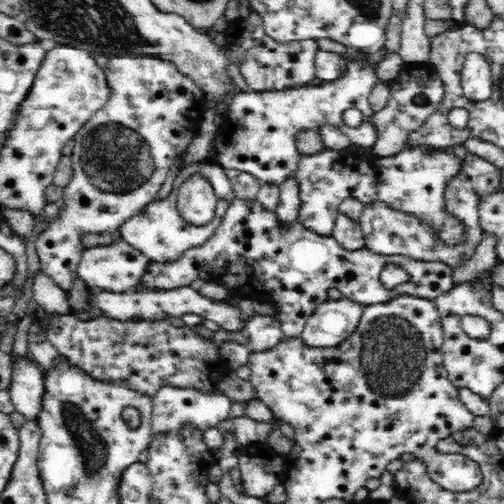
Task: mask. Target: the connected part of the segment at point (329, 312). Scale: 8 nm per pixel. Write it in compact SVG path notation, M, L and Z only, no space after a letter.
M342 297L320 304L308 318L300 340L310 349L334 349L356 330L364 306Z

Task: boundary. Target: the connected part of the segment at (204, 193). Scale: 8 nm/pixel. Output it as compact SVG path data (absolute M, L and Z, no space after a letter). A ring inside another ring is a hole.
M192 175L176 193L177 210L186 222L194 226L206 226L215 217L215 198L208 179Z

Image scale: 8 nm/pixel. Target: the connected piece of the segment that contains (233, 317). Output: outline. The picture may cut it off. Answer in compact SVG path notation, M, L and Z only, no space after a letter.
M191 286L163 291L150 288L143 290L134 289L124 293L112 293L100 289L96 289L96 293L92 293L91 289L89 291L88 303L93 308L100 309L103 313L102 317L117 321L165 321L172 317L182 317L184 314L198 314L204 319L220 325L222 329L232 332L244 331L244 324L246 323L238 307L219 304L218 301L210 301L208 298L203 298Z

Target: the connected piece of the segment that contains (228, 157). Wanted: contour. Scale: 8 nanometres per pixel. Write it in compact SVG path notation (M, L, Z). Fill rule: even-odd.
M345 60L345 70L340 78L330 82L315 82L312 85L274 91L244 91L236 94L229 103L228 110L223 114L225 123L214 138L216 144L209 160L220 163L225 169L236 169L252 174L261 182L282 184L294 174L298 168L302 154L298 149L298 138L304 132L322 128L340 129L350 140L351 144L371 146L376 142L376 127L371 123L370 116L374 113L369 103L371 90L381 81L379 79L378 63L368 64L364 60ZM349 108L356 108L364 114L364 120L357 127L346 125L342 114Z

